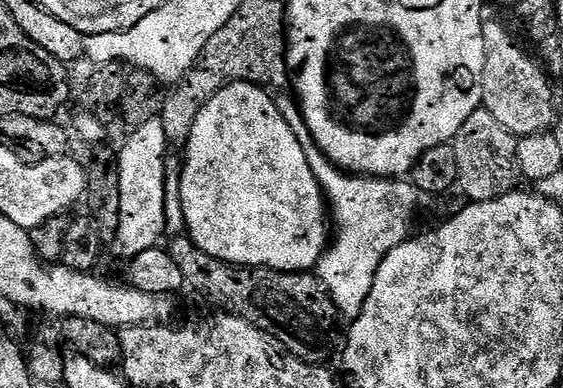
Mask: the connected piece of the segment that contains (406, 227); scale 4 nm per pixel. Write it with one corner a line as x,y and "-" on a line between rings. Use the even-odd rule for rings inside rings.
321,168
317,172
316,178
320,184
320,190
323,191
326,198
331,220
332,217
336,220
336,229
334,225
334,236
320,257
318,276
332,297
337,314
341,318
354,319
362,311
362,307
370,295
370,287
374,287
374,275
378,275
378,267
382,263
382,259
386,259
386,255
390,255
390,251
394,251
394,247
398,247
403,241
408,240
413,232
412,220
416,217
416,208
426,201
426,195
408,179
361,177
349,173
346,169
327,168
324,170

